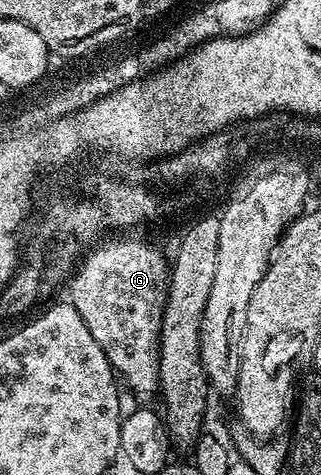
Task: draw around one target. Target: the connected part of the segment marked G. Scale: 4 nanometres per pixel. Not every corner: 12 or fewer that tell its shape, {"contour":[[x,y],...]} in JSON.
{"contour":[[114,235],[67,300],[133,396],[154,395],[170,269]]}

